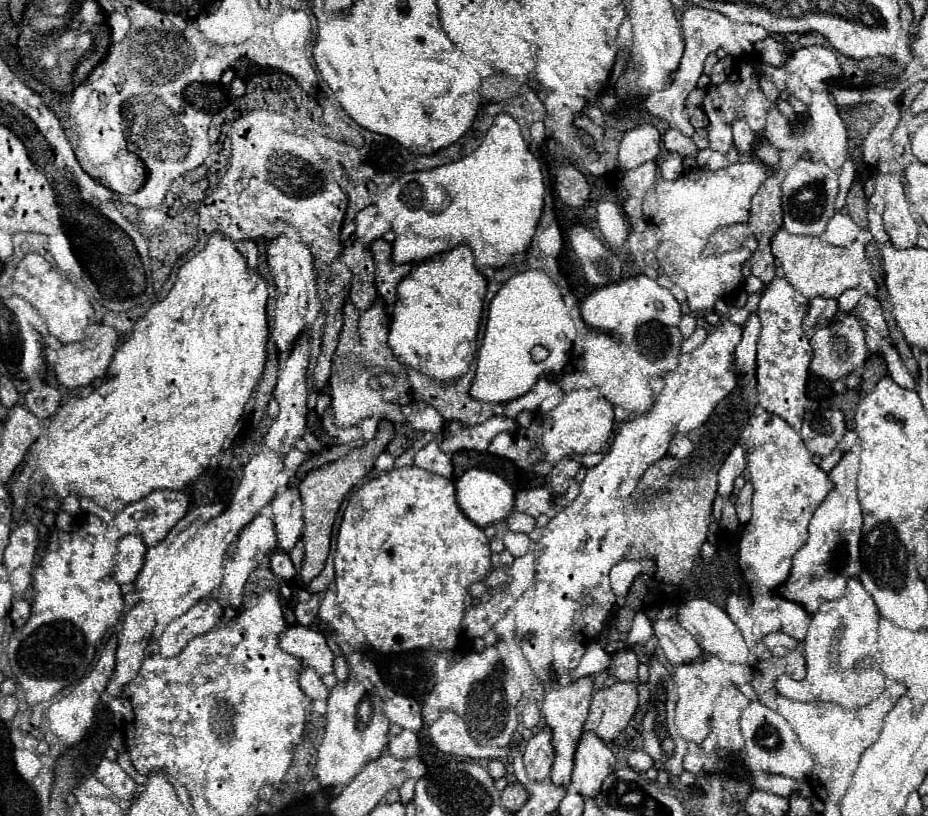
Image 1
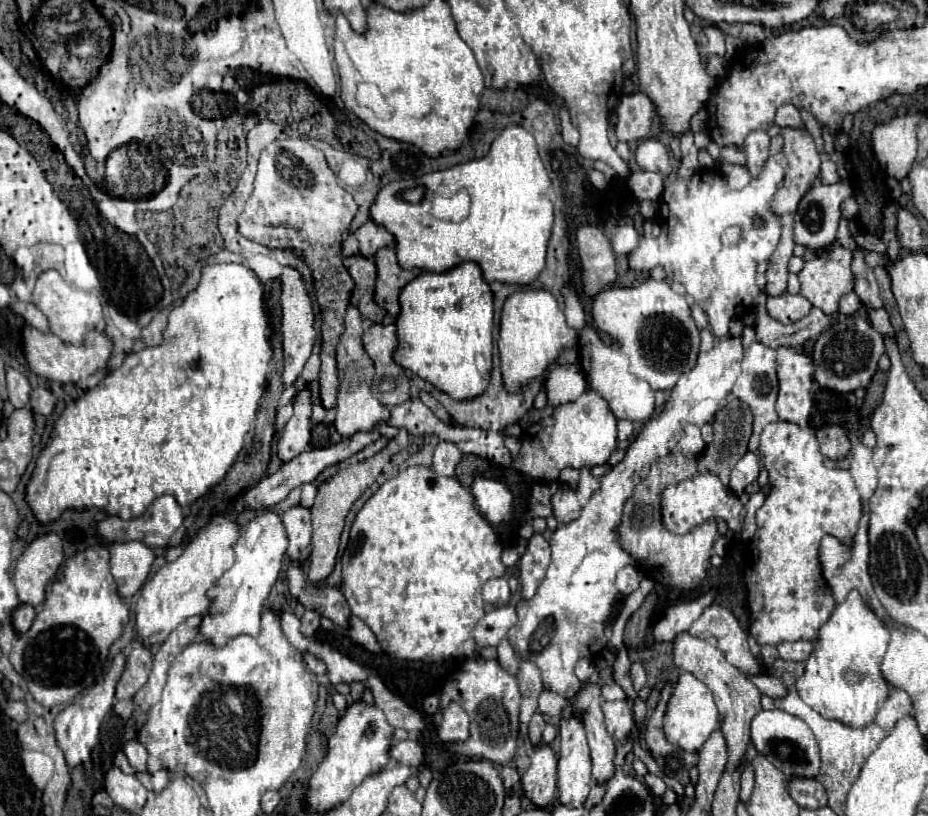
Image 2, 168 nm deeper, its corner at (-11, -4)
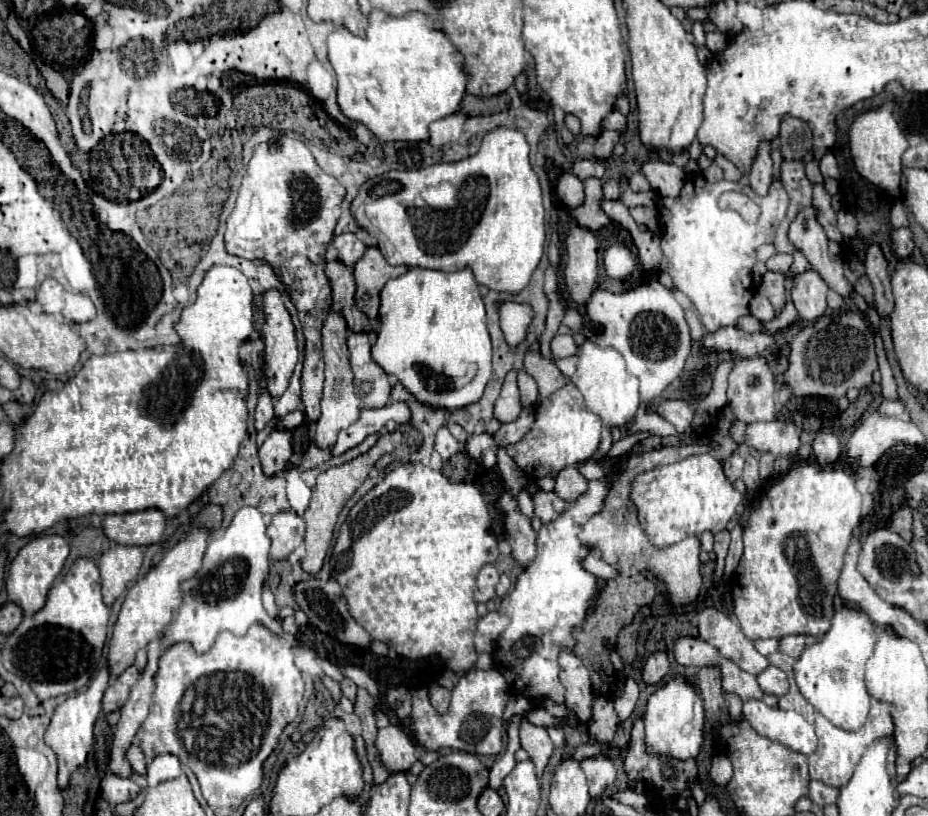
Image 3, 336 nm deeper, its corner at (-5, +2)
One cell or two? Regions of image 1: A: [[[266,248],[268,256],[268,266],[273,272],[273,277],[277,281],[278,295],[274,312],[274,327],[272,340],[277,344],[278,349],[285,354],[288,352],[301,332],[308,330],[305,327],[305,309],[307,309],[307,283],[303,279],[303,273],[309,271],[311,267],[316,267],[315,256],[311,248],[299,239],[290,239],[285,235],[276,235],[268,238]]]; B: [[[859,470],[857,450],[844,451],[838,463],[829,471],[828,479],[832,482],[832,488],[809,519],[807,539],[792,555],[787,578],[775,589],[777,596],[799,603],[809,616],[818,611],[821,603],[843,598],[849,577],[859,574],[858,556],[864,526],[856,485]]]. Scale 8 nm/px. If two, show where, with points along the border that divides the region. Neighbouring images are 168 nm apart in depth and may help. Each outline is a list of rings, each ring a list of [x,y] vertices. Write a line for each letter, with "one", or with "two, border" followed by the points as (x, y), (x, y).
A: one
B: one

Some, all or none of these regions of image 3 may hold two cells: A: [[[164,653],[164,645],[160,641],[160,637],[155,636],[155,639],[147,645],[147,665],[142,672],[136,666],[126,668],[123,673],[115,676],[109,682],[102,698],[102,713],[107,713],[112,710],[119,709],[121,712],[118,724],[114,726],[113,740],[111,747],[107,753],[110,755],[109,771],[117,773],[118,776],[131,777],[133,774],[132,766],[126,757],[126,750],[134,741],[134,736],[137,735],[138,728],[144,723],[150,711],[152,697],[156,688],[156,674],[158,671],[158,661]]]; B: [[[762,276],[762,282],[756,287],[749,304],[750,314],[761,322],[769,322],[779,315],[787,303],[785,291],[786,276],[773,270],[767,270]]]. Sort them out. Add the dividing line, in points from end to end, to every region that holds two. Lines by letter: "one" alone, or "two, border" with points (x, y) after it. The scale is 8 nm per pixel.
A: two, border (141, 672), (129, 690), (126, 700), (118, 708)
B: two, border (756, 291), (763, 294), (778, 312)

